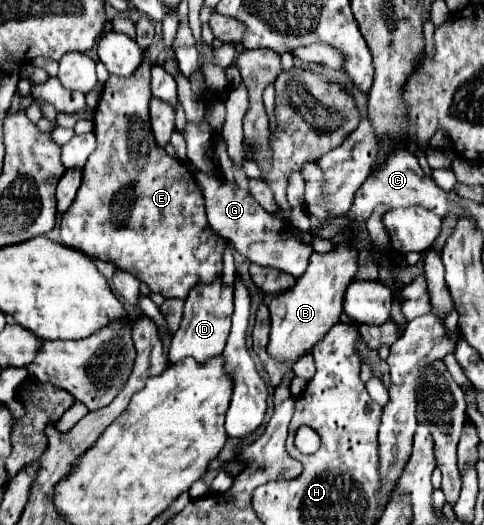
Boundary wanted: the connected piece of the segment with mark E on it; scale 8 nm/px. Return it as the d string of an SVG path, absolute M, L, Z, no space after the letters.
M147 59L131 77L109 77L93 119L97 149L87 159L83 183L73 205L61 217L61 239L67 247L113 263L117 269L135 275L139 281L147 283L153 293L161 293L165 299L185 299L195 285L211 283L221 275L221 257L227 241L223 241L223 237L207 225L203 193L199 193L199 185L193 175L187 173L187 165L169 157L165 149L155 143L149 125L149 81L151 65Z

